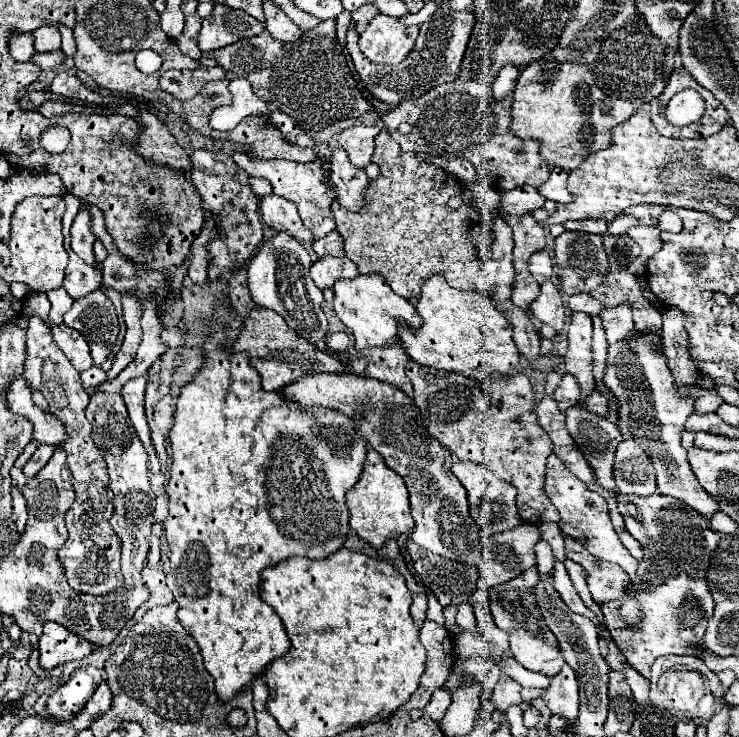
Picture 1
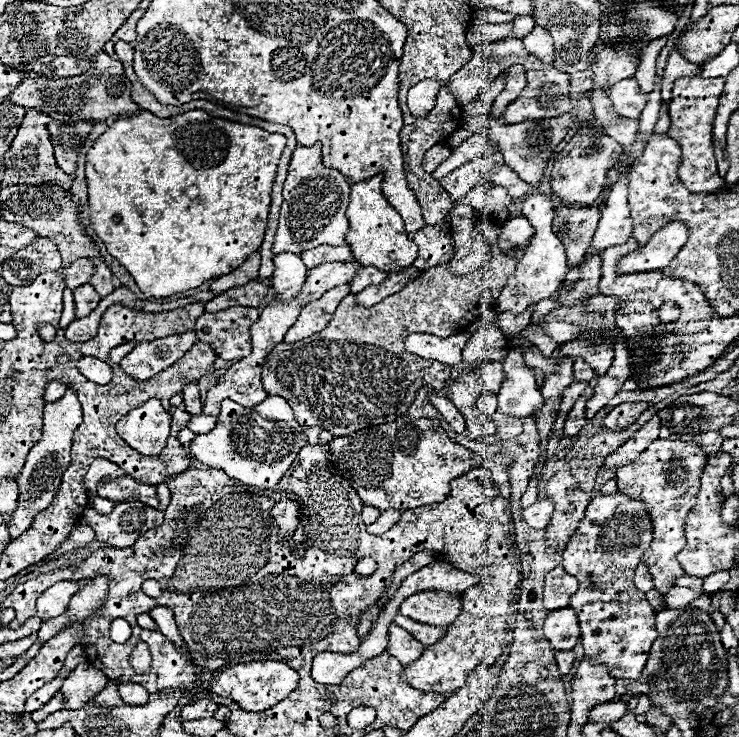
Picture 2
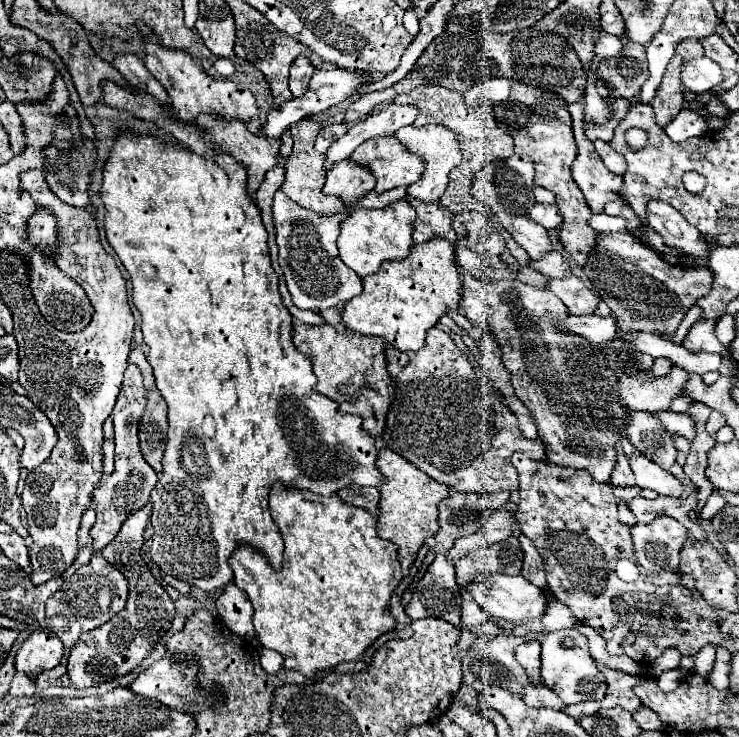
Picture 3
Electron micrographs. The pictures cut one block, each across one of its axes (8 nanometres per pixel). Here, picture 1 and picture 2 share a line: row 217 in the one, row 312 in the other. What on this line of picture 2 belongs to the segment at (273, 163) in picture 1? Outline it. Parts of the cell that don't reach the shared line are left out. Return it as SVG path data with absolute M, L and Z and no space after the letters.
M342 284L336 288L330 288L324 292L318 300L306 304L296 320L296 324L286 332L284 342L300 342L328 326L328 320L332 318L336 306L344 296L350 294L350 284Z

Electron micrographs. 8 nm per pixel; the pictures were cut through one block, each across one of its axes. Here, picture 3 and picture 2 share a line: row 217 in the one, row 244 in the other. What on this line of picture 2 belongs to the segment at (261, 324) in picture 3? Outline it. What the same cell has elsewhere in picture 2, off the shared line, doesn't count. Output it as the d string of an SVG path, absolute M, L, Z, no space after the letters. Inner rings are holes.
M142 110L134 116L122 116L114 120L114 124L104 134L100 134L100 138L92 144L92 148L86 154L86 184L88 184L88 208L90 208L92 228L96 230L100 240L106 244L108 252L134 276L138 288L146 296L166 298L178 292L192 290L206 280L230 274L232 270L236 270L236 266L240 266L240 262L244 262L248 254L256 252L264 240L264 230L266 230L266 220L270 210L270 194L274 186L278 158L284 146L286 146L286 138L282 134L266 132L258 126L216 118L206 114L204 110L188 110L184 114L170 116L170 118L158 118L148 110ZM190 186L196 186L196 194L192 192L192 196L188 196Z

